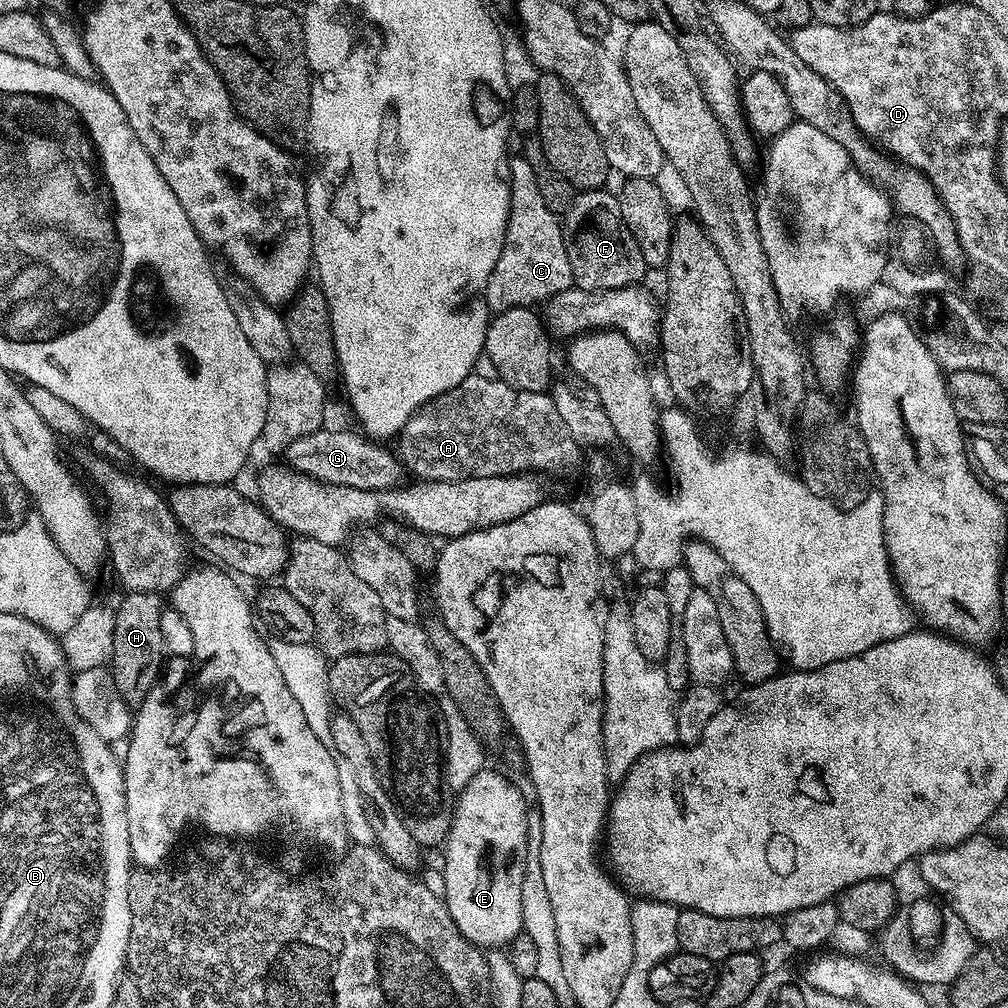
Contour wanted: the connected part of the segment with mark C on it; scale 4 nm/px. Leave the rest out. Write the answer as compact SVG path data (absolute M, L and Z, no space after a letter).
M513 155L510 160L510 175L512 201L502 254L498 254L498 262L484 291L488 307L493 313L536 306L539 300L547 301L562 290L573 287L564 229L557 213L546 210L542 202L534 166L530 166L523 155Z

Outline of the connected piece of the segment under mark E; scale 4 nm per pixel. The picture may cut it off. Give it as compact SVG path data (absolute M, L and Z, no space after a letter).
M490 768L481 769L457 796L459 798L456 798L454 804L451 830L444 843L446 858L442 874L442 896L448 908L448 916L469 944L482 950L498 950L515 943L523 933L522 878L525 877L529 849L529 805L516 785Z

